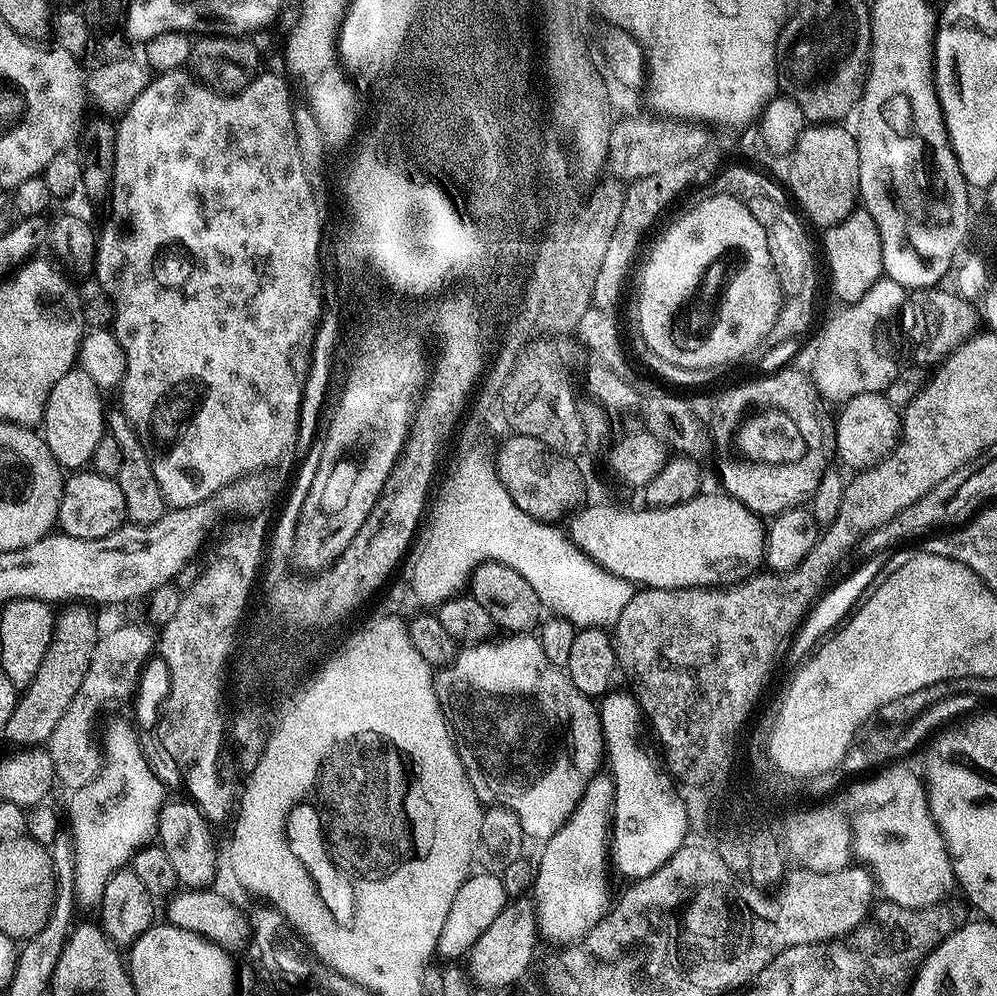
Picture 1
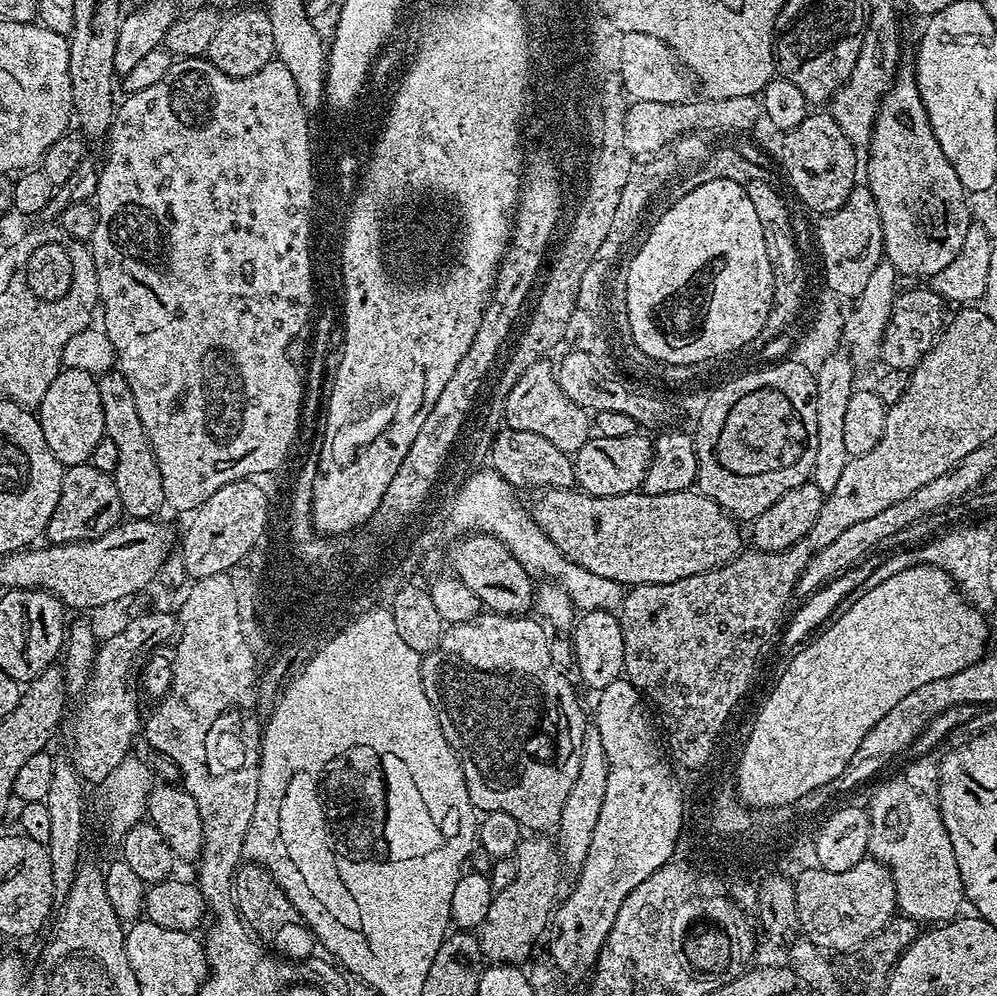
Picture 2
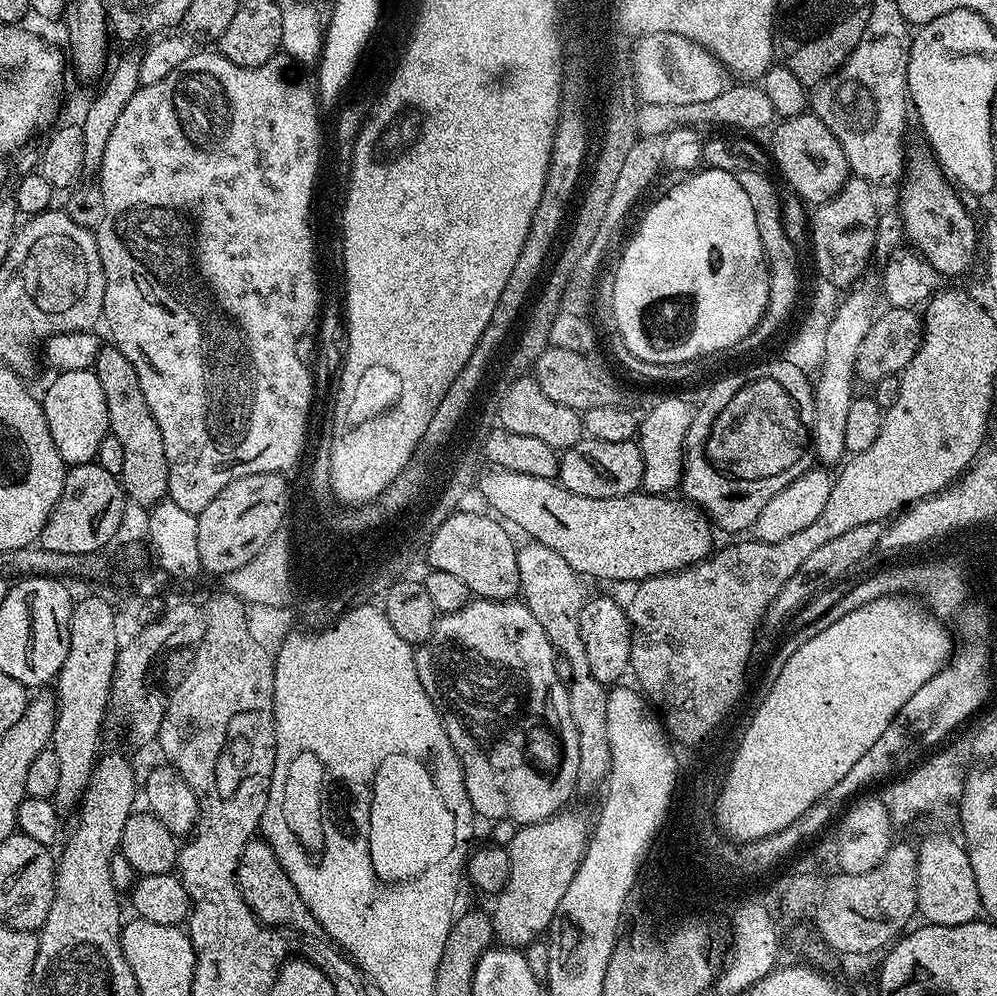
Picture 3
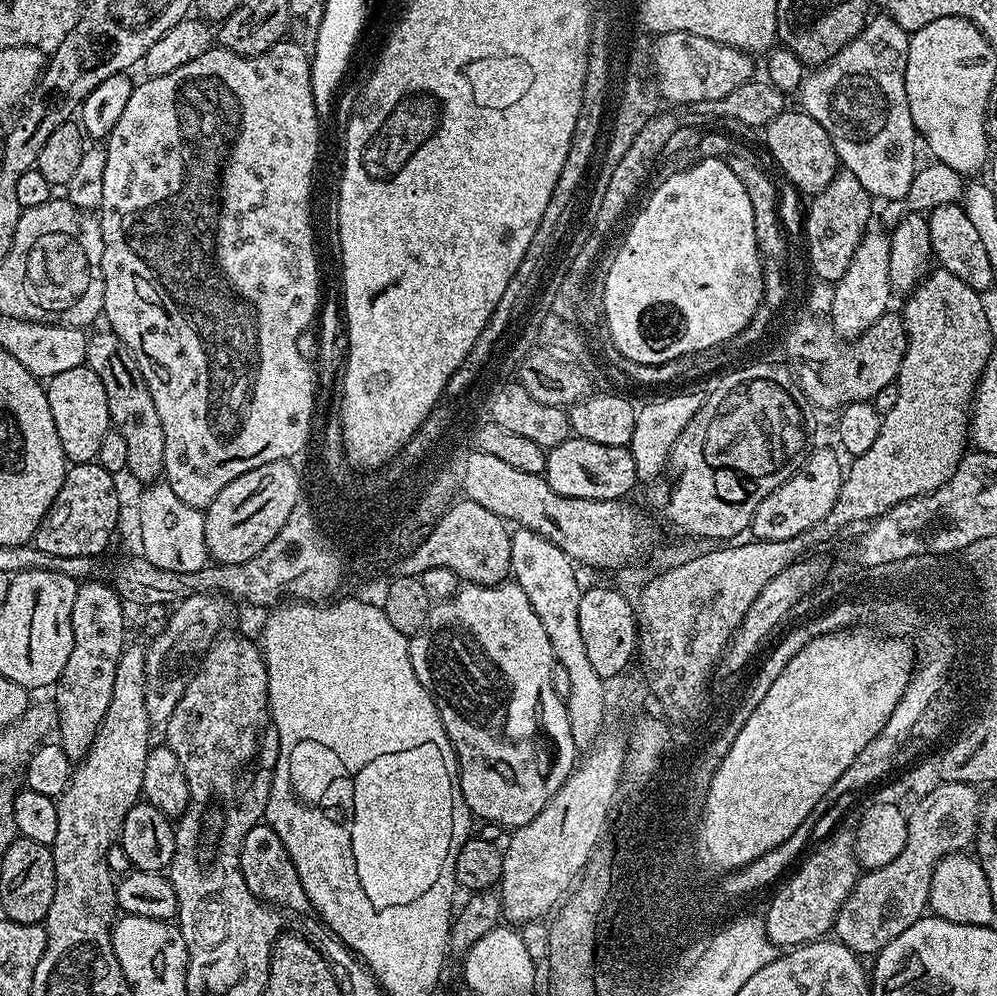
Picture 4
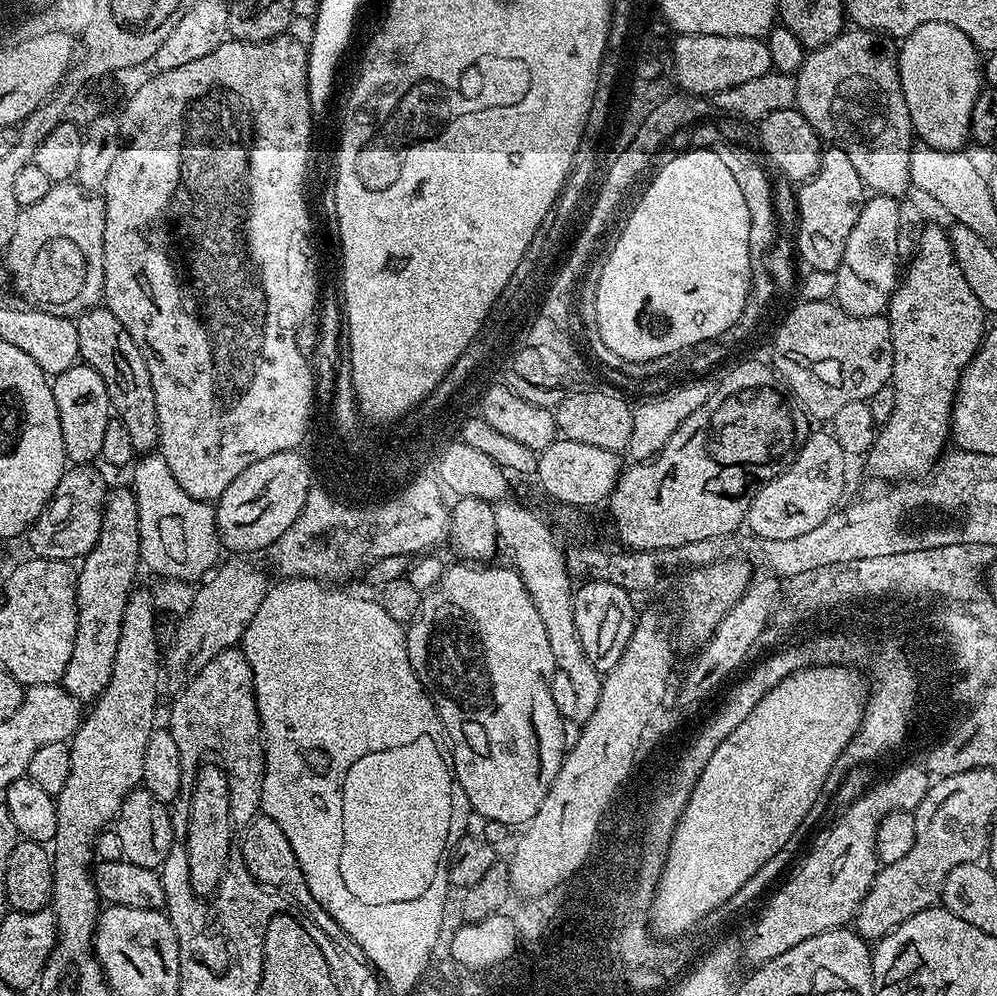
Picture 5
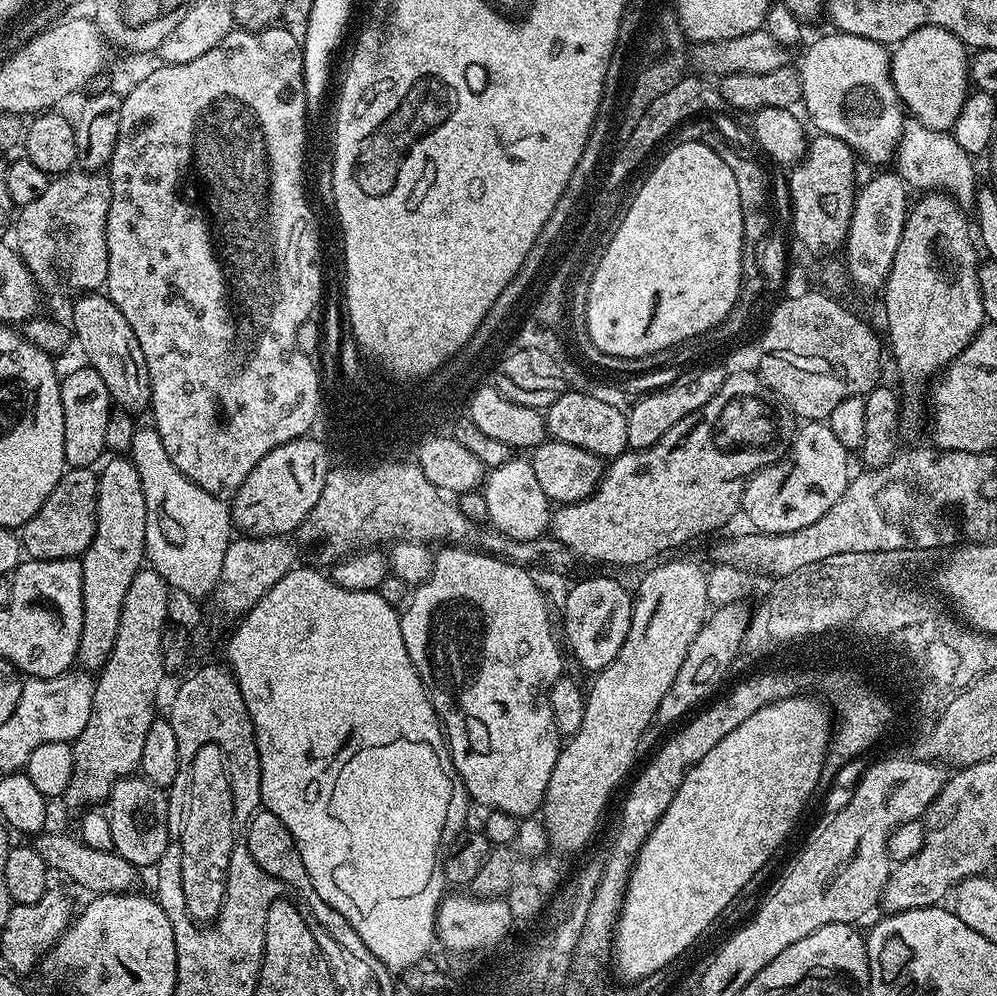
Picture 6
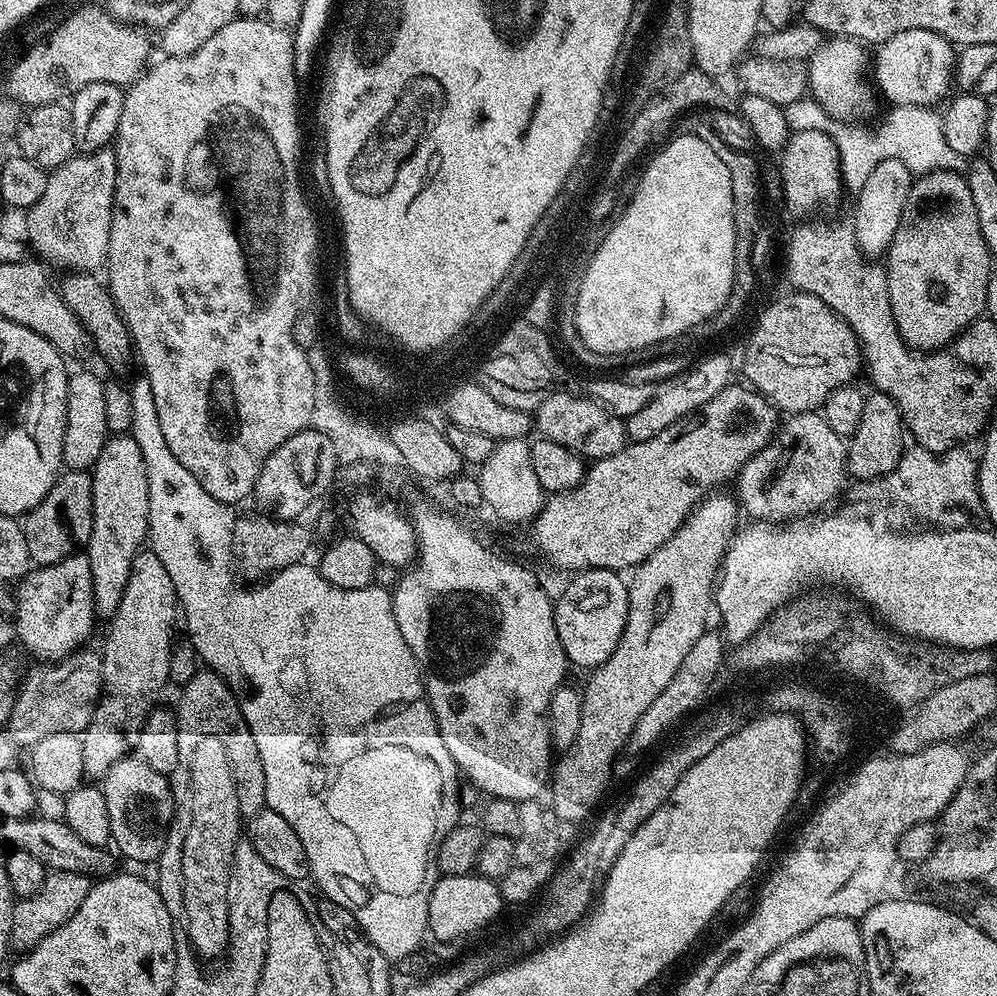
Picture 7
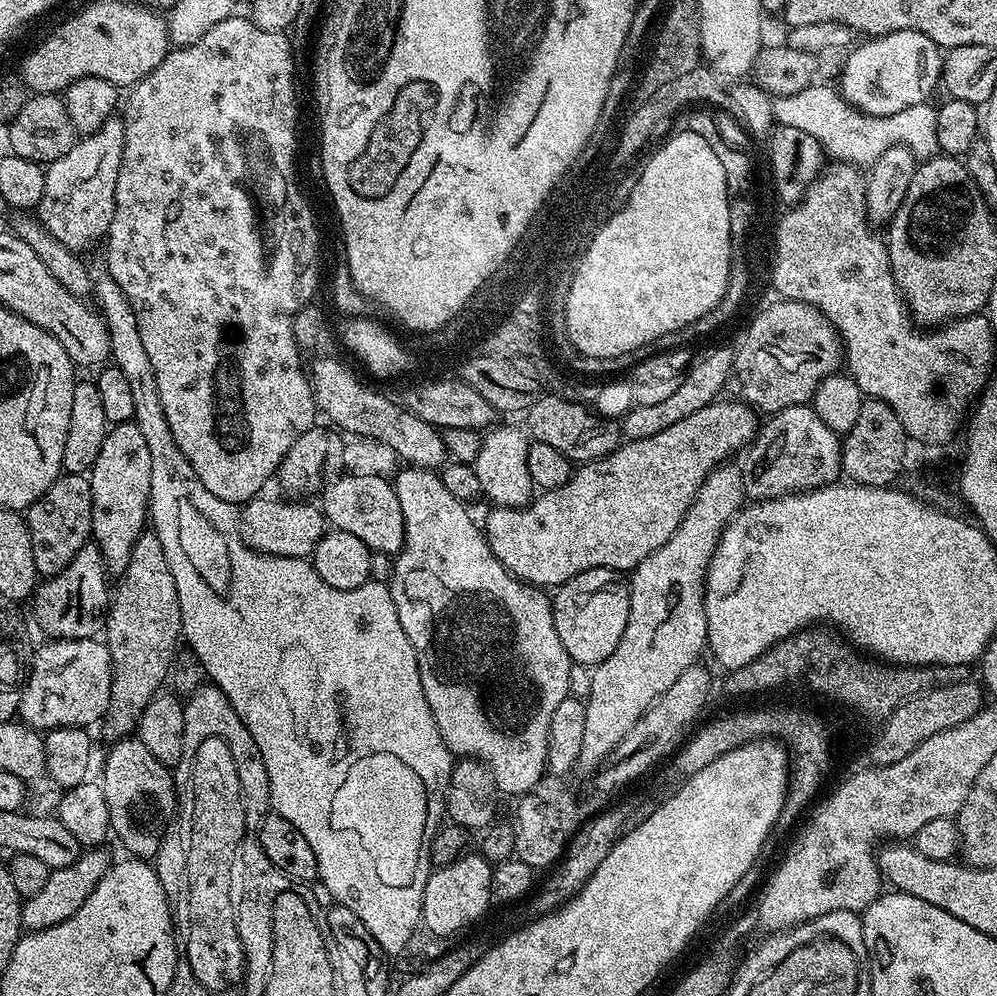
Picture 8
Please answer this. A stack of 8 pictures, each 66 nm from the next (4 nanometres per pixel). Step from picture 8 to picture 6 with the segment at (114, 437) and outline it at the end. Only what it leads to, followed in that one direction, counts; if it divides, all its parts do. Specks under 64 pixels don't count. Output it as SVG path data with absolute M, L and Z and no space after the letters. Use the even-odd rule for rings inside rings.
M116 454L111 457L108 465L105 463L98 472L98 502L96 503L96 529L90 546L80 560L82 566L82 638L78 642L76 659L79 667L84 670L99 670L110 658L110 650L114 650L114 638L118 634L118 618L122 618L122 601L126 599L126 590L130 590L130 582L134 582L134 574L138 574L145 563L144 547L146 546L146 494L142 494L142 478L138 478L138 470L131 459Z

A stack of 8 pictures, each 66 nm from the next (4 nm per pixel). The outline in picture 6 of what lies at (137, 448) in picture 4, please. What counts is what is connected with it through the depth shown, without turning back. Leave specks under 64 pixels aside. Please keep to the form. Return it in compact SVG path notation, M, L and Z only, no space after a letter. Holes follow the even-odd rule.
M88 290L77 296L80 297L72 304L70 321L75 343L84 347L91 368L102 374L102 382L106 382L106 390L112 396L113 405L133 414L147 413L152 402L152 379L142 346L138 346L138 337L134 330L130 330L126 314L122 314L122 310L118 310L118 306L114 306L114 302L103 291Z

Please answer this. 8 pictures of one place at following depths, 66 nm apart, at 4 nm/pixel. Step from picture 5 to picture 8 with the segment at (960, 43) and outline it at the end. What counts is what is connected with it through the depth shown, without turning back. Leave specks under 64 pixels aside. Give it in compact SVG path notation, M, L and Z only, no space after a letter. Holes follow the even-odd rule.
M898 30L865 41L865 44L857 43L847 53L849 56L844 60L844 73L838 83L839 95L856 111L867 116L898 114L906 110L909 104L925 103L928 95L938 88L942 52L933 40L926 38L926 34Z

